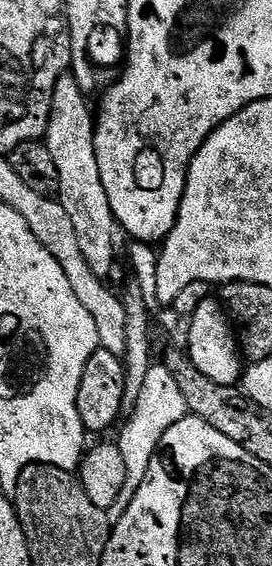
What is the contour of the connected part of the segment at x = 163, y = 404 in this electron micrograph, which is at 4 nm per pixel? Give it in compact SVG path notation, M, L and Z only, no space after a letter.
M162 363L151 364L144 379L144 385L140 389L139 398L127 414L127 421L121 424L121 431L116 444L118 450L124 458L125 465L125 489L120 491L120 498L112 507L106 509L108 523L113 527L124 517L124 512L131 505L135 492L143 482L144 475L147 473L148 463L151 462L152 455L159 447L160 439L167 433L168 428L174 426L180 419L189 414L186 402L180 390L176 386L174 379L171 378L170 371Z

